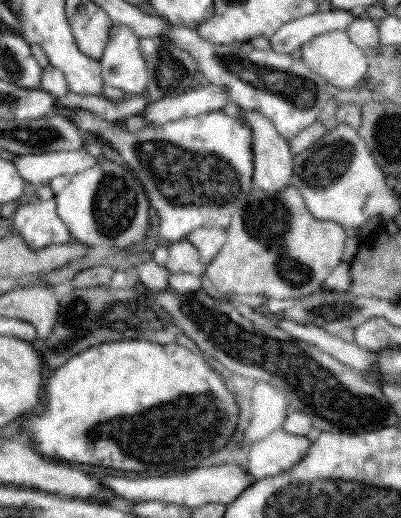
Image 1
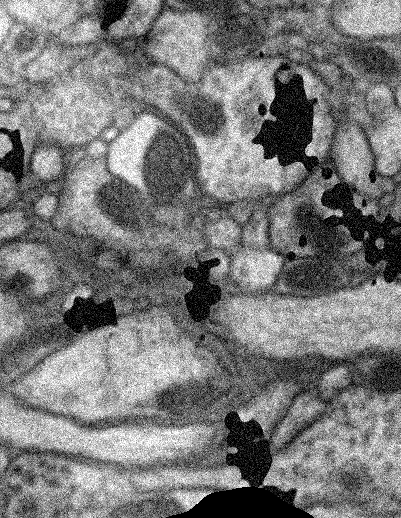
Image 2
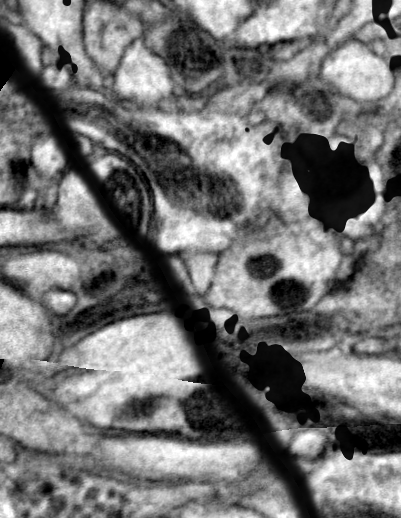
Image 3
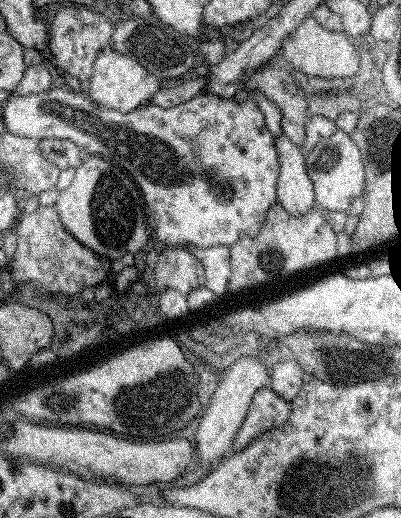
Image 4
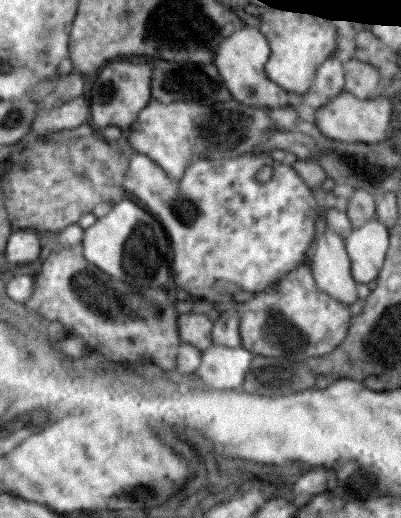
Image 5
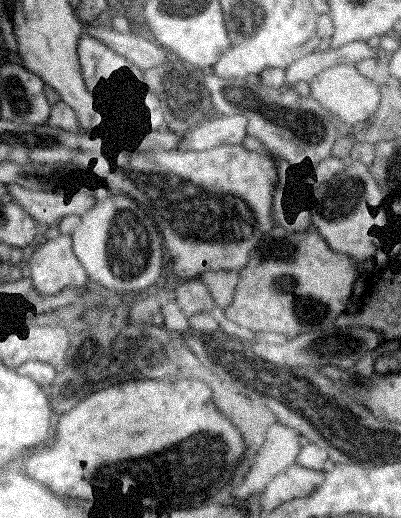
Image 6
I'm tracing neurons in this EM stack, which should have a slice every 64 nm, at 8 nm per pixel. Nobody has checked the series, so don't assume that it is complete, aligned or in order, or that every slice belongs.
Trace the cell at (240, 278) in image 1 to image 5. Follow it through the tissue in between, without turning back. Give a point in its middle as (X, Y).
(295, 322)

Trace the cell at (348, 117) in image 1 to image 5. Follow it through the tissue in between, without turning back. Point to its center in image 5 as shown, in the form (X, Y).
(388, 214)

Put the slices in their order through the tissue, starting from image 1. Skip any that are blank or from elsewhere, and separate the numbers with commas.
1, 6, 3, 4, 2, 5

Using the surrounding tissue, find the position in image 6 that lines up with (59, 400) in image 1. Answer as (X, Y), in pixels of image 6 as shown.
(76, 439)

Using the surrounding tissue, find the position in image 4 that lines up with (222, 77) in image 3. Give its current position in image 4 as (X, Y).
(192, 68)

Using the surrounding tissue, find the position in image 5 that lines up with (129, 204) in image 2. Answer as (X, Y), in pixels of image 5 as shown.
(102, 291)

